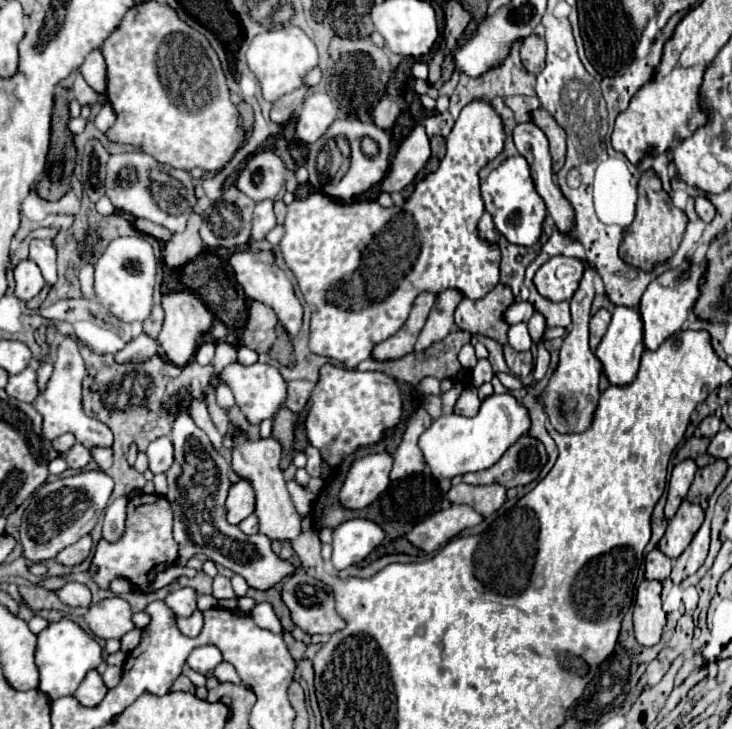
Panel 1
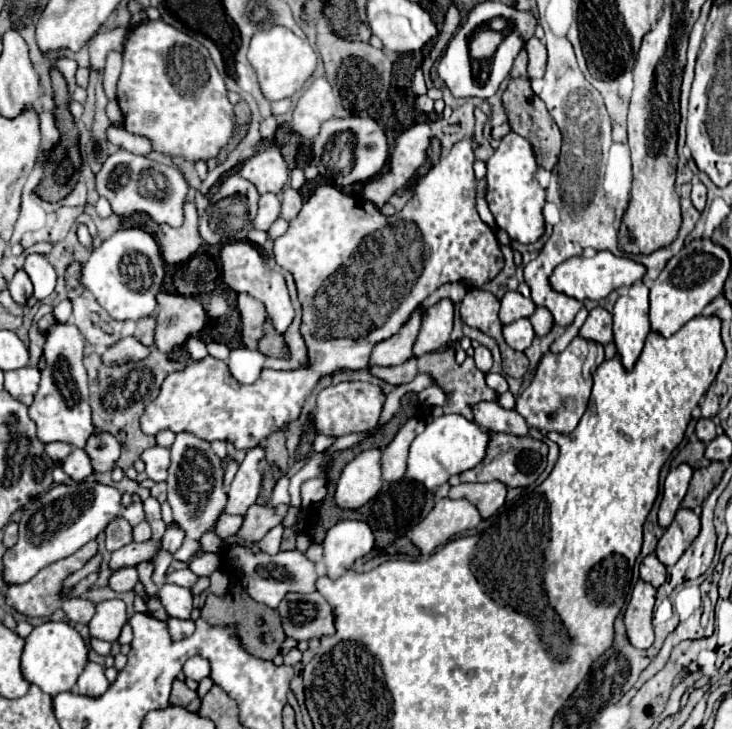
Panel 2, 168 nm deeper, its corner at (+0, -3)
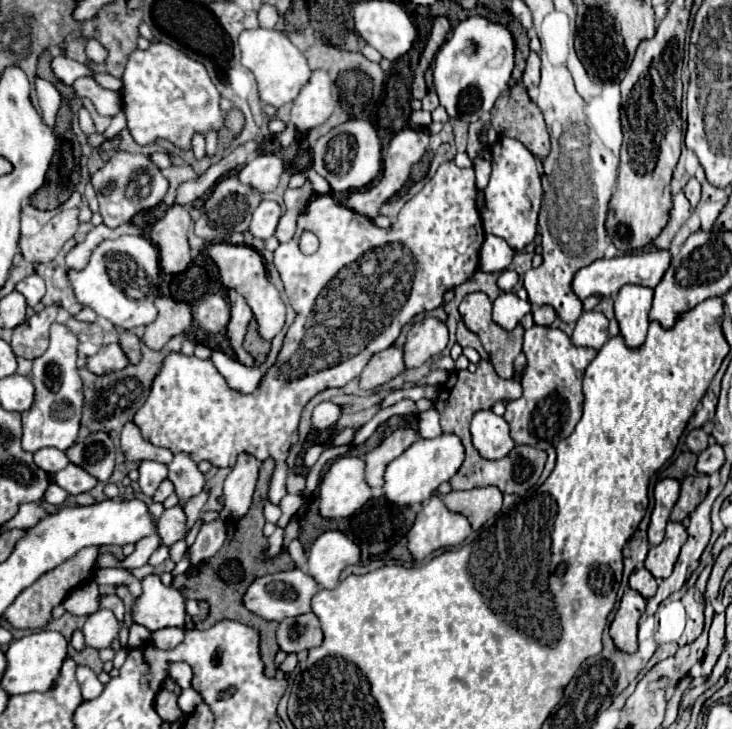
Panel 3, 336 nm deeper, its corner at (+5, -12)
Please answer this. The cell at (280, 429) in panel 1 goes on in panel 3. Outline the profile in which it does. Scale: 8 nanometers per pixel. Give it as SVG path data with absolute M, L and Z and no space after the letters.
M266 458L260 466L260 478L258 478L258 486L254 492L254 502L250 506L250 512L232 522L228 526L228 540L224 542L224 546L216 552L214 558L206 560L206 564L200 564L196 568L194 574L180 574L174 578L174 586L184 594L184 598L194 598L194 600L206 600L210 606L210 614L206 616L206 620L202 620L200 624L196 624L198 630L206 630L210 626L214 626L220 620L238 620L250 628L254 628L260 636L260 656L264 662L264 672L266 676L274 678L276 676L276 668L274 668L274 654L278 652L278 642L276 642L276 628L278 622L268 622L262 620L260 616L256 616L254 612L246 610L242 604L242 596L246 592L246 584L250 584L254 578L258 576L266 576L272 572L280 572L280 570L292 570L294 568L294 560L290 556L276 556L276 558L268 558L264 552L268 548L268 542L262 534L262 526L266 524L264 520L264 502L268 496L268 486L270 486L270 478L274 474L274 460Z

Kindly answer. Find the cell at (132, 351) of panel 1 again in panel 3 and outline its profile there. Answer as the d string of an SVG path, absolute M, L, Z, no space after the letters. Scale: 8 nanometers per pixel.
M108 344L104 346L98 354L94 354L92 358L88 358L86 366L90 372L94 374L106 374L106 372L116 372L122 370L130 364L130 360L126 360L126 354L122 352L120 344Z

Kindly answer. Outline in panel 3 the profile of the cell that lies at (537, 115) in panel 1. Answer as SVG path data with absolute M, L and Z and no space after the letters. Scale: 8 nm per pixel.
M514 84L500 94L500 98L496 100L496 104L492 108L490 124L500 136L512 136L512 138L520 140L538 160L544 160L550 154L550 136L548 136L542 112L538 110L536 104L532 104L524 86Z

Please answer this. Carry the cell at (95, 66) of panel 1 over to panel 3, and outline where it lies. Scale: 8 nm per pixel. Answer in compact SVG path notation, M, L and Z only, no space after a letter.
M90 38L86 44L86 56L94 64L104 64L108 58L108 50L96 38Z

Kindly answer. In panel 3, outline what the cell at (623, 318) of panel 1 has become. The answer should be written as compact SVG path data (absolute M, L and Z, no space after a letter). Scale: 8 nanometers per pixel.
M622 286L614 300L614 314L620 326L620 336L630 350L644 344L648 332L648 312L652 306L652 290L646 286Z

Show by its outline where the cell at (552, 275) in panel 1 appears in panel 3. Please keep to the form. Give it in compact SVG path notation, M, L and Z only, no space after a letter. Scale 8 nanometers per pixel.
M666 250L626 254L626 256L618 256L610 260L602 258L602 260L594 260L594 264L588 264L586 268L580 268L572 280L572 288L580 300L586 300L590 296L602 296L602 298L614 296L624 284L638 284L638 286L654 288L660 282L662 274L666 272L668 264L670 264L670 252Z

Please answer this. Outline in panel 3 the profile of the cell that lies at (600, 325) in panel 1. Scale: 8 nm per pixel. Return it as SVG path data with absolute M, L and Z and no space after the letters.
M584 312L576 322L572 344L600 350L608 340L608 320L602 312Z

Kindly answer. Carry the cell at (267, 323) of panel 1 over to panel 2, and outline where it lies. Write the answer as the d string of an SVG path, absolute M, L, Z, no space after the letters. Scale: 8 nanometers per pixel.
M247 293L239 295L237 307L239 307L239 313L241 313L243 345L247 349L257 349L257 343L259 343L259 339L263 335L263 323L267 319L267 311L265 311L261 301L253 299Z

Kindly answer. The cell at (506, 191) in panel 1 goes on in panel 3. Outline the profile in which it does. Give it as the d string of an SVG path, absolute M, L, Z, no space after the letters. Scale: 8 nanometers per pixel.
M500 136L492 148L492 174L484 190L486 210L482 212L482 224L486 234L502 236L514 250L522 250L536 238L536 218L542 200L542 184L536 168L536 158L518 140Z

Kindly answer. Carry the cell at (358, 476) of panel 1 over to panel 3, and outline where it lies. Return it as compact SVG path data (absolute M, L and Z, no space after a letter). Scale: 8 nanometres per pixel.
M356 456L338 458L322 476L318 500L324 518L346 518L360 510L370 498L372 488L366 484L366 462Z

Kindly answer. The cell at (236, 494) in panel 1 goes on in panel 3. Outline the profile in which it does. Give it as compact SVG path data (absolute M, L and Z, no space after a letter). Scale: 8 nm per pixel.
M240 454L236 466L228 474L224 482L224 506L220 510L220 518L224 522L238 520L244 516L252 504L256 480L258 480L260 462L250 454Z

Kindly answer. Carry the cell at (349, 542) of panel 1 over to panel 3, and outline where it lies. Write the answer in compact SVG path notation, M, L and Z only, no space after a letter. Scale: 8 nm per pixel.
M338 530L320 534L308 550L308 574L322 588L336 588L344 568L360 562L360 546Z

